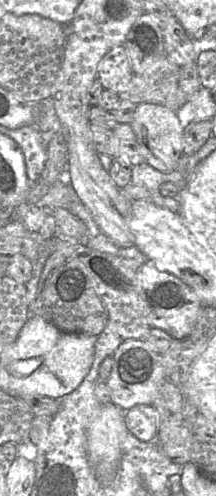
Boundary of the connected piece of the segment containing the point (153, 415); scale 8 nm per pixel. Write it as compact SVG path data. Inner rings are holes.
M137 405L124 413L128 431L142 442L153 442L158 437L159 416L154 405Z

